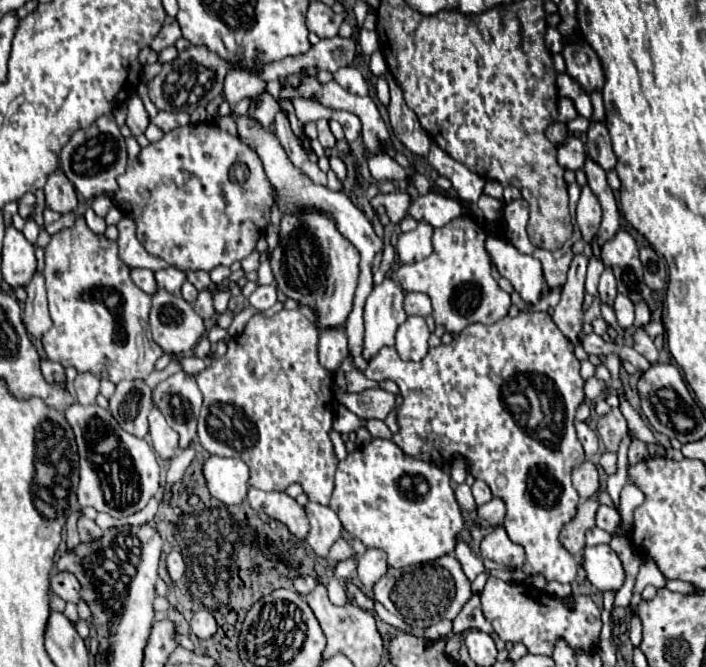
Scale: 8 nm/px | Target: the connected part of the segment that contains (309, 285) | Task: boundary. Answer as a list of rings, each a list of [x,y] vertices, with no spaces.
[[[292,214],[280,222],[280,242],[272,252],[272,272],[284,294],[310,310],[318,308],[318,324],[322,328],[338,328],[346,324],[352,310],[354,290],[360,274],[360,254],[338,234],[334,222],[326,214]]]

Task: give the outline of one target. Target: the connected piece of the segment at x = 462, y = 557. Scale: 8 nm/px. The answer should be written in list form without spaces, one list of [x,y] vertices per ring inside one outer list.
[[[458,540],[458,544],[456,544],[456,558],[462,564],[462,570],[464,570],[464,574],[468,576],[470,582],[474,582],[476,576],[486,570],[484,564],[482,564],[482,558],[472,554],[470,548],[466,546],[466,542],[462,542],[462,540]]]

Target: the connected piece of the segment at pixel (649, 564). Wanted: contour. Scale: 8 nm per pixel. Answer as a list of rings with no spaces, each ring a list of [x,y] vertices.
[[[644,554],[642,564],[640,564],[640,572],[638,572],[638,578],[636,578],[634,592],[642,592],[648,584],[652,584],[656,588],[662,588],[666,584],[666,578],[662,576],[662,572],[654,564],[654,560],[648,554]]]

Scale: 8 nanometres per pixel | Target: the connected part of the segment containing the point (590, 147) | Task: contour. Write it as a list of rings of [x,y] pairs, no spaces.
[[[592,122],[590,124],[586,152],[604,170],[614,170],[614,166],[616,166],[616,154],[612,150],[610,134],[608,134],[608,128],[606,128],[604,122]]]

